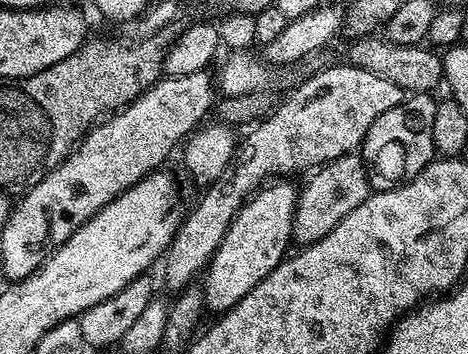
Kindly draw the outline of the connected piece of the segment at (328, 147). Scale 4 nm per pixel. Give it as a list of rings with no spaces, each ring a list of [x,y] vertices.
[[[343,65],[343,67],[326,67],[323,71],[318,71],[315,73],[311,79],[306,79],[282,104],[279,105],[278,109],[273,113],[273,111],[262,121],[257,124],[258,127],[246,140],[239,142],[236,147],[236,154],[232,160],[232,170],[229,172],[228,180],[230,179],[230,184],[227,187],[222,187],[223,185],[210,185],[205,188],[206,193],[203,195],[202,200],[195,205],[194,208],[189,208],[188,214],[183,218],[182,222],[178,225],[178,231],[174,235],[174,239],[170,243],[169,247],[166,249],[166,254],[164,256],[164,262],[161,264],[162,267],[162,279],[166,282],[166,287],[170,290],[170,293],[177,293],[184,287],[189,287],[195,282],[194,279],[199,278],[200,273],[205,272],[210,266],[210,259],[216,253],[216,249],[220,245],[220,241],[224,241],[224,233],[228,233],[228,229],[232,225],[232,221],[238,216],[238,210],[246,204],[247,199],[258,194],[263,187],[267,186],[271,181],[277,180],[279,177],[294,177],[297,171],[309,172],[311,169],[317,169],[324,163],[330,163],[334,159],[339,159],[345,155],[357,152],[362,146],[364,137],[368,133],[368,129],[372,129],[372,121],[376,121],[376,117],[380,117],[380,113],[388,113],[388,109],[393,107],[398,107],[401,105],[404,98],[404,93],[396,85],[392,85],[392,81],[388,81],[384,77],[376,77],[376,73],[368,73],[368,69],[360,69],[359,67],[351,67],[349,65]]]

